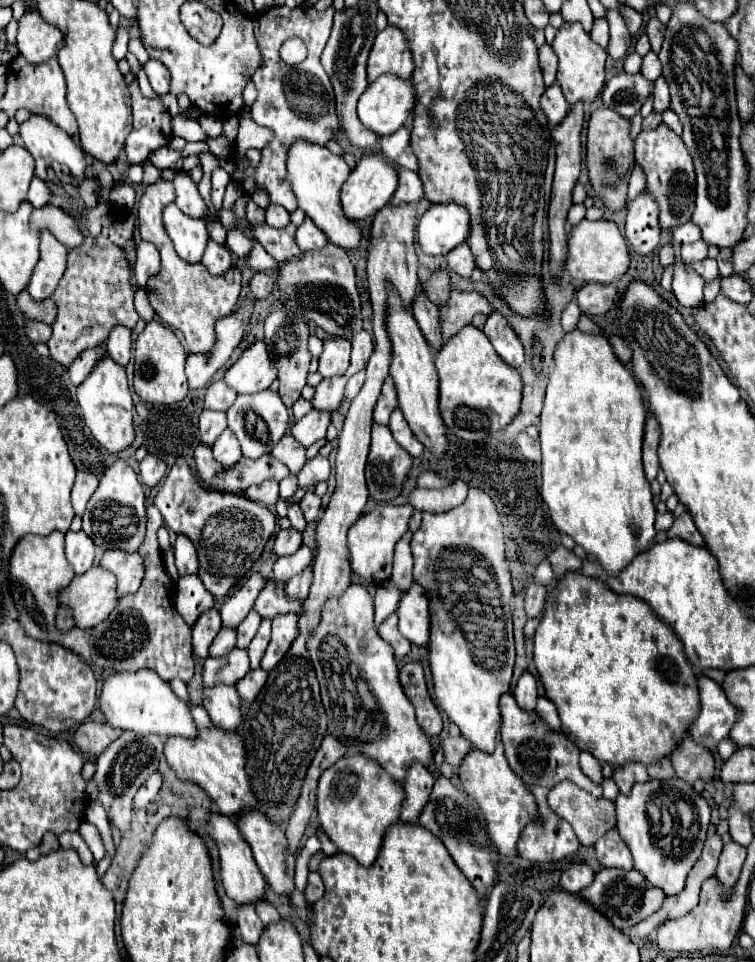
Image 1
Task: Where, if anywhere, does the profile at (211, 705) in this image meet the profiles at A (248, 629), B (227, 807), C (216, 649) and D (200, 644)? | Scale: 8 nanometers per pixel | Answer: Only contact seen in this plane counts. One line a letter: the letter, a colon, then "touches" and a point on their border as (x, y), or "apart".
A: apart
B: touches (213, 724)
C: apart
D: apart

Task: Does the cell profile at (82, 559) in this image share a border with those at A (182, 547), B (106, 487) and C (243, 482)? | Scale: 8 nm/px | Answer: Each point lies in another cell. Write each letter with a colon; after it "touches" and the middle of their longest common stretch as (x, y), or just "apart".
A: apart
B: touches (90, 538)
C: apart

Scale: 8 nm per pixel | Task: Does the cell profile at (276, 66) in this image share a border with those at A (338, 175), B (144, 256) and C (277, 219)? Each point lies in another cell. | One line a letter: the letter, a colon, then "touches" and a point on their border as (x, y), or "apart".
A: touches (286, 169)
B: apart
C: touches (282, 206)

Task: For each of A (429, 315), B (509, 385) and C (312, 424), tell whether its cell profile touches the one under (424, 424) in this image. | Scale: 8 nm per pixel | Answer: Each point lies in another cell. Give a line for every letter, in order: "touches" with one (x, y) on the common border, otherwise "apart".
A: touches (421, 331)
B: touches (438, 395)
C: apart

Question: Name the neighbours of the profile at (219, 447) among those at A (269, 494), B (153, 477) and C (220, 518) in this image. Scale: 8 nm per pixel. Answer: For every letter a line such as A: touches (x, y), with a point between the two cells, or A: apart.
A: apart
B: apart
C: apart

